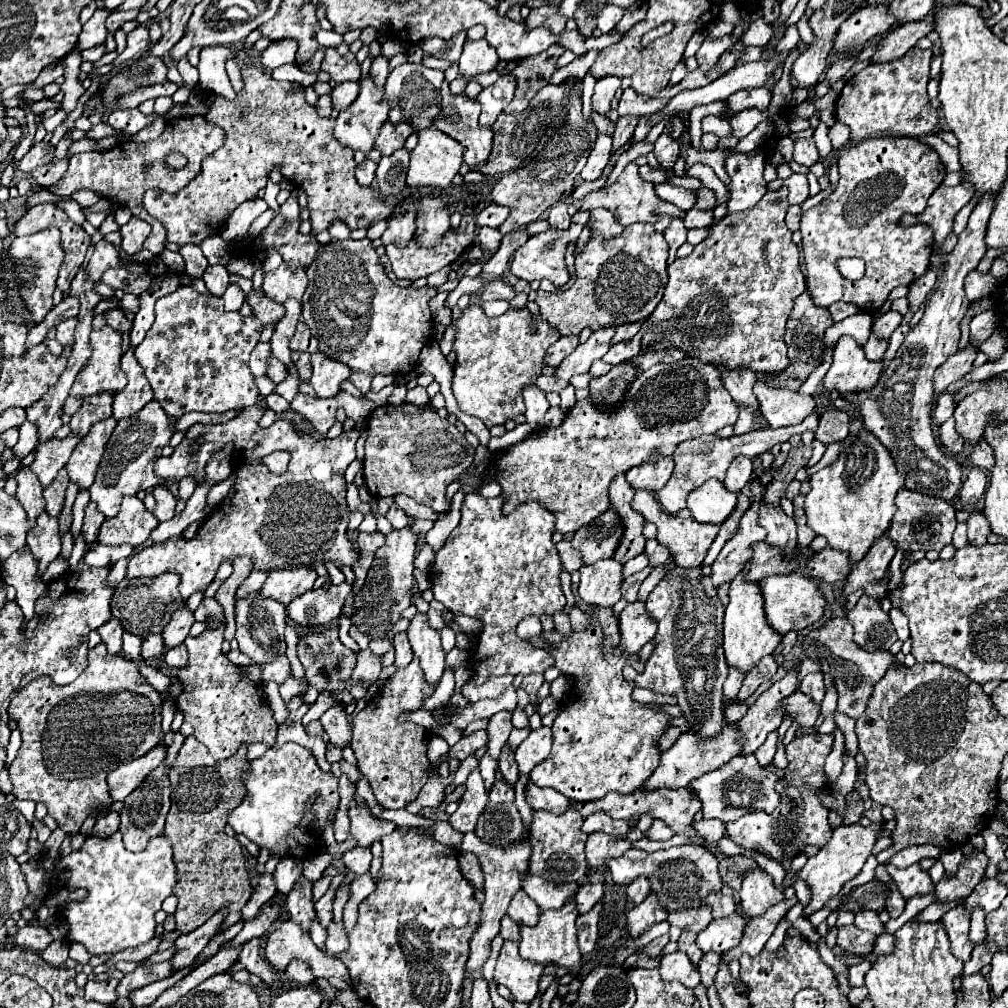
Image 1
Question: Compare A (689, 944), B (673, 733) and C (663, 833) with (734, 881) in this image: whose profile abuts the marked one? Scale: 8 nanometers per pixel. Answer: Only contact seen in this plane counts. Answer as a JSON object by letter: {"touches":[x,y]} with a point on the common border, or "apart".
{"A":"apart","B":"apart","C":"apart"}

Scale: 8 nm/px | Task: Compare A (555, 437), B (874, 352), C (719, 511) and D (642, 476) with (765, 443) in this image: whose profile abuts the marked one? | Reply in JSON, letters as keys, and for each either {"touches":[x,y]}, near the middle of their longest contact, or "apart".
{"A":{"touches":[691,438]},"B":"apart","C":{"touches":[699,486]},"D":{"touches":[671,473]}}

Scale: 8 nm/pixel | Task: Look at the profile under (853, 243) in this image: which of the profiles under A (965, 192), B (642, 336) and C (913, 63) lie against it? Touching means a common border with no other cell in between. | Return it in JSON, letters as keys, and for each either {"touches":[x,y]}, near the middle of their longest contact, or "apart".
{"A":{"touches":[919,214]},"B":{"touches":[806,282]},"C":{"touches":[884,135]}}

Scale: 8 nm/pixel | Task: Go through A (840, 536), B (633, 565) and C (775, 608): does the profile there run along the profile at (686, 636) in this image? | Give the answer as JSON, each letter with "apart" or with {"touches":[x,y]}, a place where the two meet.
{"A":"apart","B":"apart","C":"apart"}

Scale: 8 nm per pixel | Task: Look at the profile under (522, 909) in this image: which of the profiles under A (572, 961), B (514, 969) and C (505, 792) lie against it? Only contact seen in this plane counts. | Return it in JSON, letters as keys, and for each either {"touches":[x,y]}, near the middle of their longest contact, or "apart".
{"A":{"touches":[531,925]},"B":"apart","C":"apart"}

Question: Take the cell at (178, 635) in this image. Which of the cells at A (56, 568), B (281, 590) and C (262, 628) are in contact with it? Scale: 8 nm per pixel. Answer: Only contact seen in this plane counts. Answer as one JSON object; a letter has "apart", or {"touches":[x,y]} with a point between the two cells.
{"A":"apart","B":"apart","C":"apart"}

